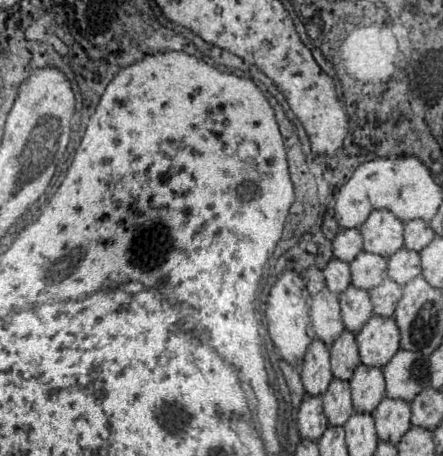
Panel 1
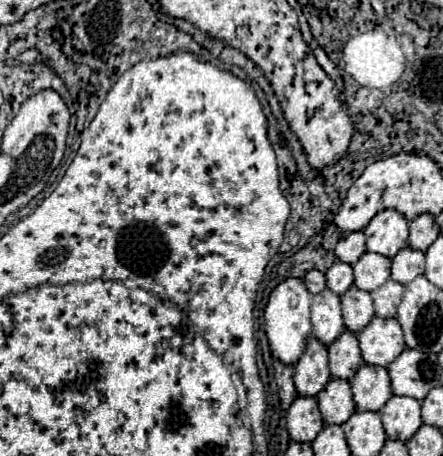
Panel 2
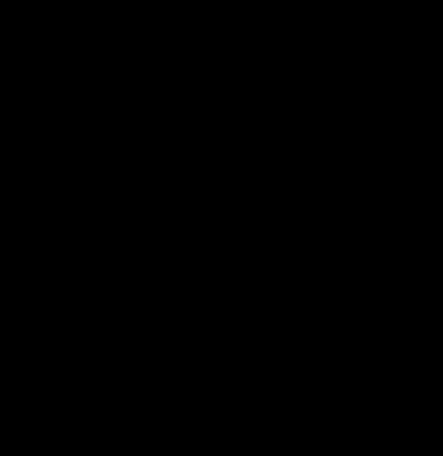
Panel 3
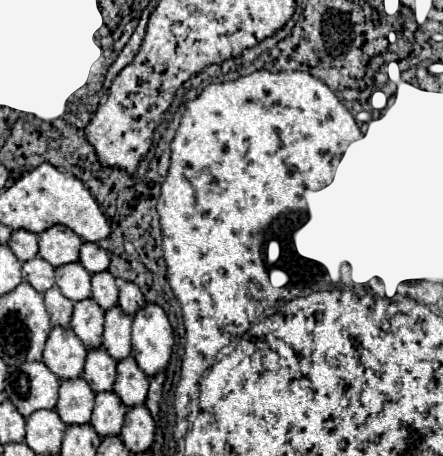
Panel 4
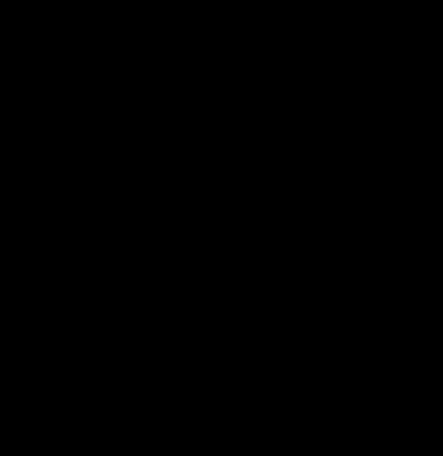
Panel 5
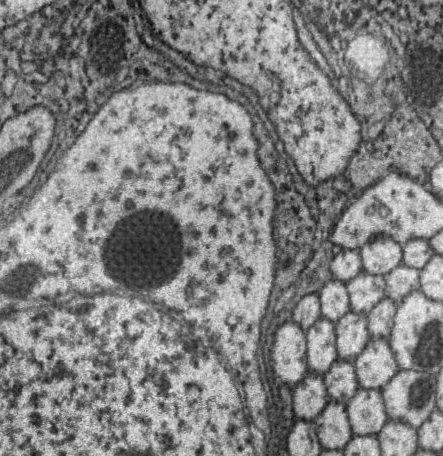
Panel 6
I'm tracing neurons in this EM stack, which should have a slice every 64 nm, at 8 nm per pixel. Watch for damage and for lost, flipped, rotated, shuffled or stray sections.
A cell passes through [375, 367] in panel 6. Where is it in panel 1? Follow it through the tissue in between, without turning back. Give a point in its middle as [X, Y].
[379, 339]

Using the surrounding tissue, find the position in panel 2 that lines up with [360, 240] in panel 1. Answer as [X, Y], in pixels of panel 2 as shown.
[365, 237]

